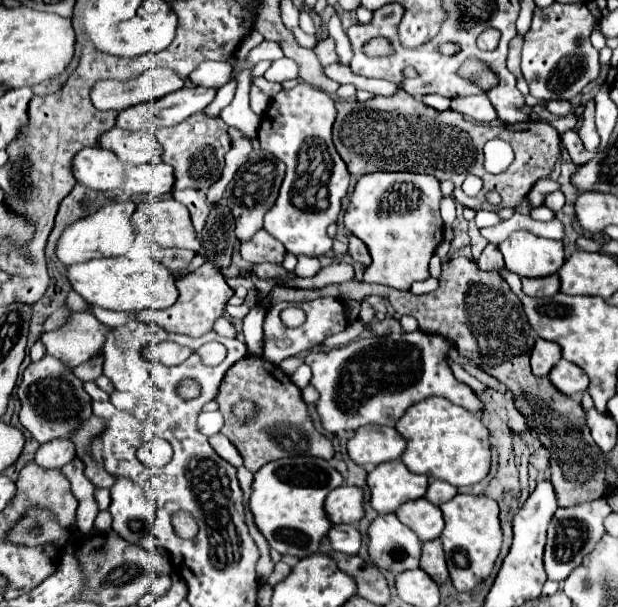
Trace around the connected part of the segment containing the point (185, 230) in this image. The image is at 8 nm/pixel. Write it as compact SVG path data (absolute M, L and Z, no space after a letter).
M175 199L143 201L137 205L131 223L137 231L151 233L153 241L161 247L183 247L191 251L201 249L187 209Z

